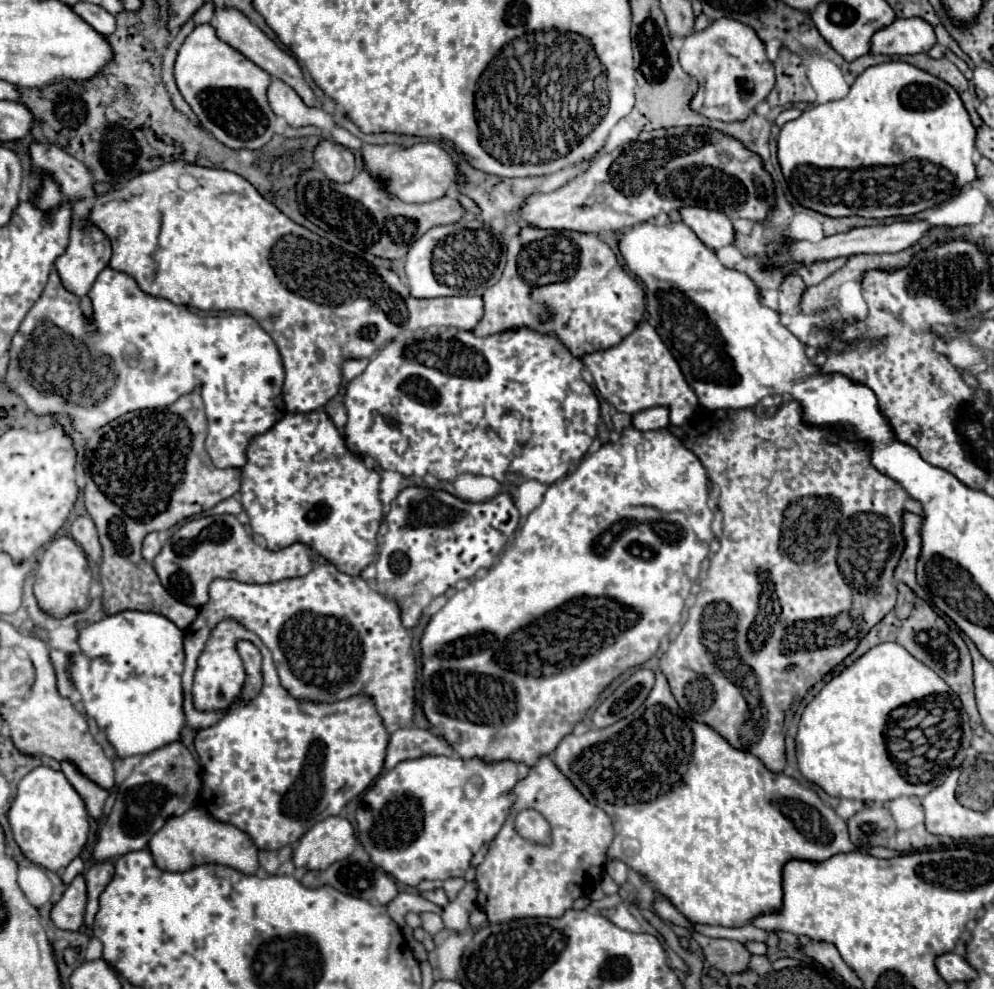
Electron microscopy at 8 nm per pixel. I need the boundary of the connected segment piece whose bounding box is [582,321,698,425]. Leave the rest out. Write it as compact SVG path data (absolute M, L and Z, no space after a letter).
M642 321L620 345L600 353L590 353L582 361L592 371L600 395L622 413L634 415L656 405L666 405L670 409L670 423L684 425L698 407L698 397L686 383L676 359L668 353L668 347L662 343L656 329L646 321Z

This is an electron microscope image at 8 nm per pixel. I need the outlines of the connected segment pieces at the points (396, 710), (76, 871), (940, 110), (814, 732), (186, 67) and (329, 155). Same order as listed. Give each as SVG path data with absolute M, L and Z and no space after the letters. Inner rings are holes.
M324 563L316 565L308 575L284 579L268 585L246 585L240 581L216 579L210 585L210 599L200 607L194 623L184 631L184 651L186 651L186 667L182 675L184 685L184 713L186 723L192 729L202 729L208 725L208 713L198 711L192 705L192 679L196 671L196 659L202 653L206 639L214 625L224 617L238 619L246 629L254 631L264 645L272 651L274 665L278 669L280 681L288 693L298 699L310 701L340 701L344 697L352 697L358 693L374 697L378 713L388 727L404 727L412 723L414 717L414 679L416 679L416 661L410 649L412 637L408 629L400 621L400 609L394 601L382 597L372 591L370 585L362 577L350 577L340 573L334 565Z
M76 857L76 859L62 871L62 875L60 875L60 877L62 877L62 883L68 885L68 883L70 883L76 875L80 875L82 871L84 871L84 863L82 863L80 857Z
M890 61L890 63L880 63L874 67L868 67L850 87L850 93L840 99L840 101L830 101L824 105L814 105L812 109L804 111L798 119L788 121L778 137L778 163L782 169L782 175L786 177L788 189L794 195L796 203L812 209L816 213L828 215L828 217L850 217L850 215L858 215L858 217L866 217L866 219L888 219L888 217L906 217L906 215L916 215L928 207L934 207L950 197L954 197L966 183L974 181L976 177L976 169L972 163L972 153L974 153L974 125L958 97L958 93L944 83L942 79L924 73L922 69L916 69L910 63L904 61Z
M884 643L870 649L854 665L832 677L802 713L796 735L796 757L800 773L820 785L830 797L888 803L896 797L924 797L942 785L948 773L964 761L964 729L960 705L950 685L928 665L912 657L898 643ZM930 695L948 695L958 717L952 727L928 739L928 755L922 761L906 753L904 737L890 735L888 719L898 707L922 701Z
M198 25L186 37L176 57L174 77L202 127L226 147L254 151L272 139L276 115L266 101L266 89L272 77L240 51L218 39L212 25Z
M322 139L314 149L314 163L320 167L320 171L336 181L336 183L348 183L352 181L356 173L356 159L352 151L340 143L334 143L330 139Z

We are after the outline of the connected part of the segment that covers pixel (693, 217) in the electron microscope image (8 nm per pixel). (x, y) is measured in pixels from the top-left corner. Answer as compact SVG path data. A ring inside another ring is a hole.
M682 207L680 215L682 221L696 233L696 237L714 251L734 241L734 227L720 211L706 207Z

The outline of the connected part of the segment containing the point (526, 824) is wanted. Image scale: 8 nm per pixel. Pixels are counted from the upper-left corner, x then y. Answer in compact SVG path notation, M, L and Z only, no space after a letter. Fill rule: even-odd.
M522 811L516 817L516 831L536 843L548 843L550 841L550 827L544 821L544 817L536 811Z

